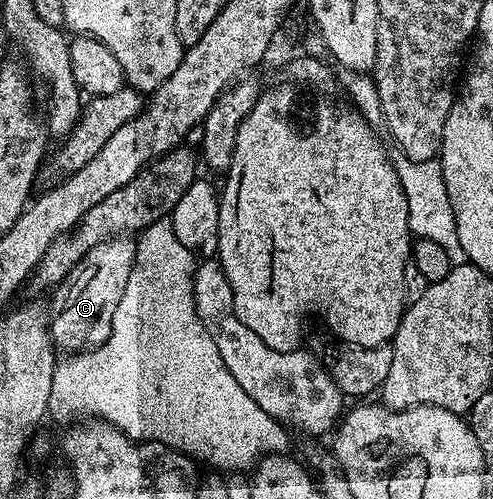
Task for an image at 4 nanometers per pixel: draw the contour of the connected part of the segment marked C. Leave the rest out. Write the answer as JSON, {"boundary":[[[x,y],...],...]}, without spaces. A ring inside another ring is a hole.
{"boundary":[[[117,236],[99,242],[86,252],[86,256],[82,256],[82,260],[78,260],[78,264],[74,264],[74,268],[70,268],[68,275],[55,287],[51,295],[50,329],[52,341],[61,351],[96,350],[110,336],[114,312],[118,308],[118,300],[122,300],[126,292],[126,280],[130,280],[136,255],[136,242],[130,239]]]}

